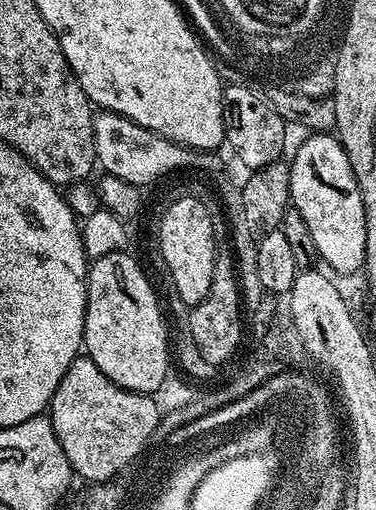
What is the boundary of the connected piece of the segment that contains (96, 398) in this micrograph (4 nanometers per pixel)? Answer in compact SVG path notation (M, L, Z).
M80 355L69 363L69 371L61 379L57 391L51 397L49 416L53 423L53 431L69 459L72 470L84 477L84 482L98 483L108 481L127 469L140 455L147 445L147 440L155 433L159 425L159 409L155 406L156 398L146 393L135 393L132 389L122 389L103 374L101 367L93 363L93 359Z

